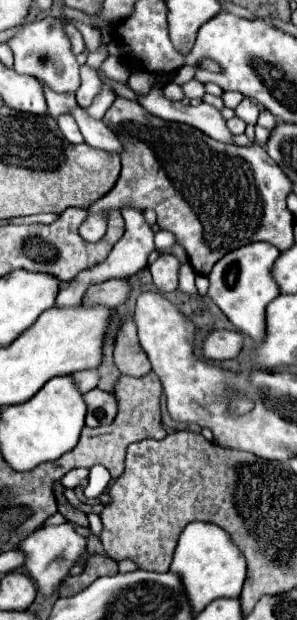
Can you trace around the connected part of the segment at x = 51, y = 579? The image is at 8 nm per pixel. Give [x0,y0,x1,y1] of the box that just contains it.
[18,522,86,596]

